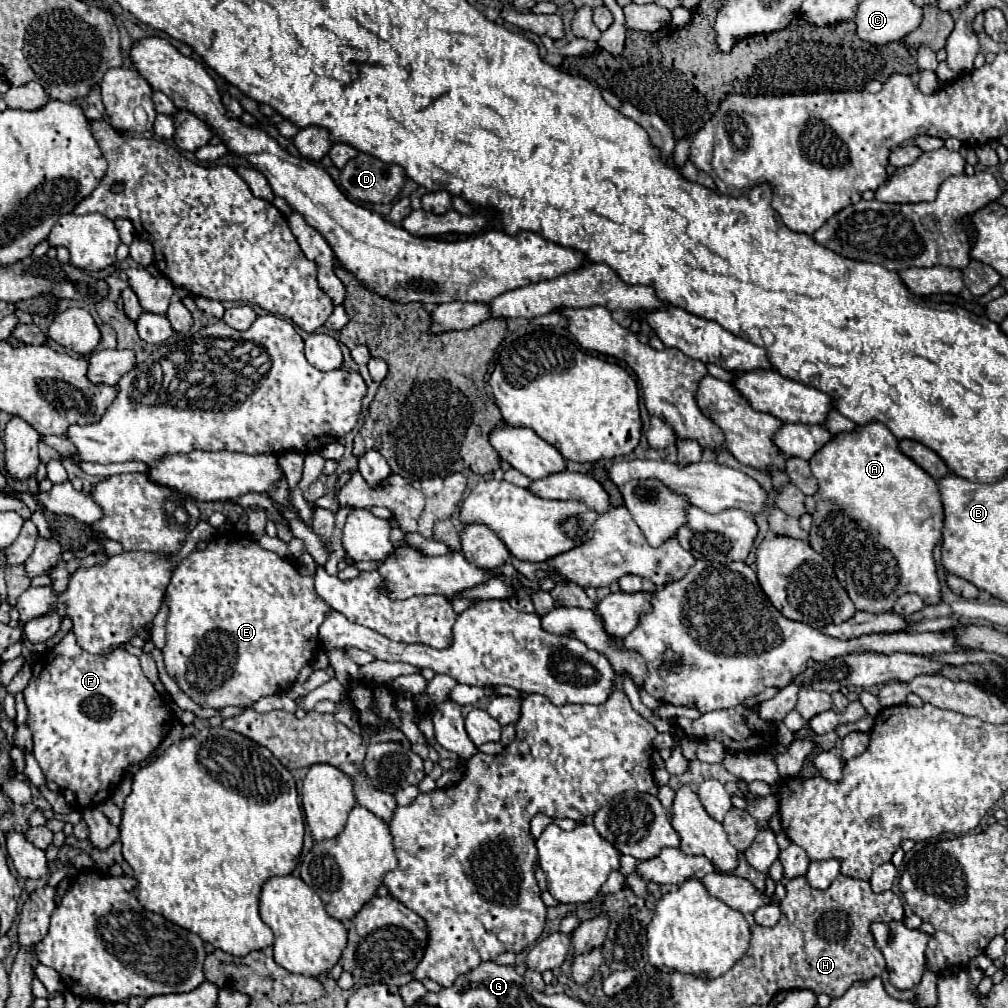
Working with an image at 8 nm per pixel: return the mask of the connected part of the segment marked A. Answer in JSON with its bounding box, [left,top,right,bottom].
[809,422,943,614]

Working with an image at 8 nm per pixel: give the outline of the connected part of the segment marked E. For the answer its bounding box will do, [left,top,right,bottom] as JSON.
[163,536,331,708]

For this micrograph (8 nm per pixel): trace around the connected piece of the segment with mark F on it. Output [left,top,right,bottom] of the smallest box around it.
[23,632,173,810]

